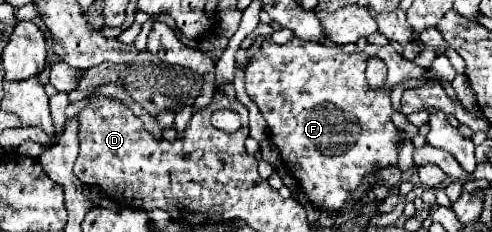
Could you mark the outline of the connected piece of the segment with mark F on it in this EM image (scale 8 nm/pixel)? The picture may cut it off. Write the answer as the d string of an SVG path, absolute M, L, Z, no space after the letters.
M296 37L288 41L288 45L264 43L246 67L246 93L264 115L272 145L278 147L284 165L296 177L298 185L304 189L310 203L320 211L340 211L348 197L358 189L366 173L374 169L374 165L386 167L398 161L398 147L394 143L394 139L398 137L398 127L394 127L394 123L390 121L390 97L386 97L386 93L382 91L372 91L364 75L366 61L370 57L378 57L386 63L386 89L406 79L422 79L426 71L418 67L414 61L408 61L400 53L396 53L392 45L370 45L362 53L348 55L336 45L324 47L320 43L302 41Z

